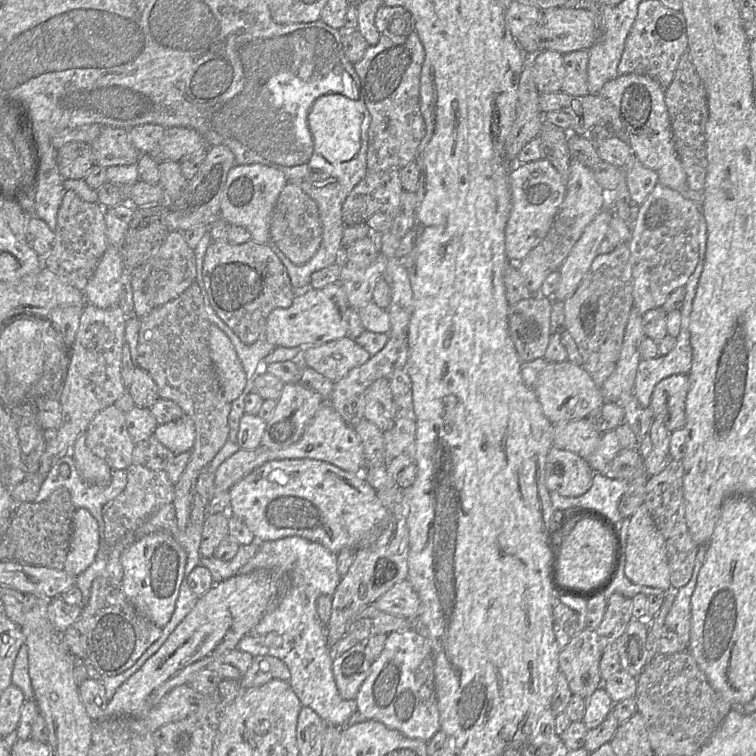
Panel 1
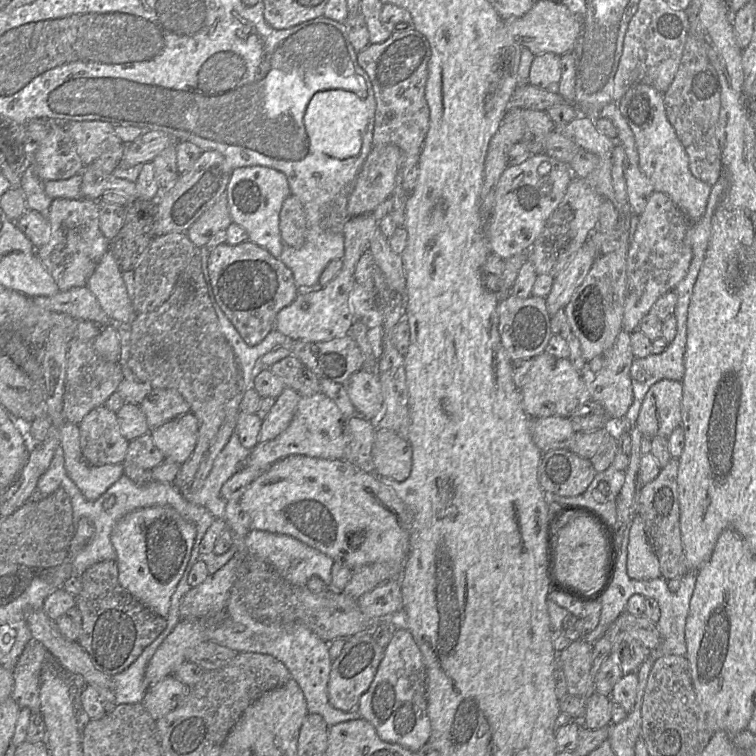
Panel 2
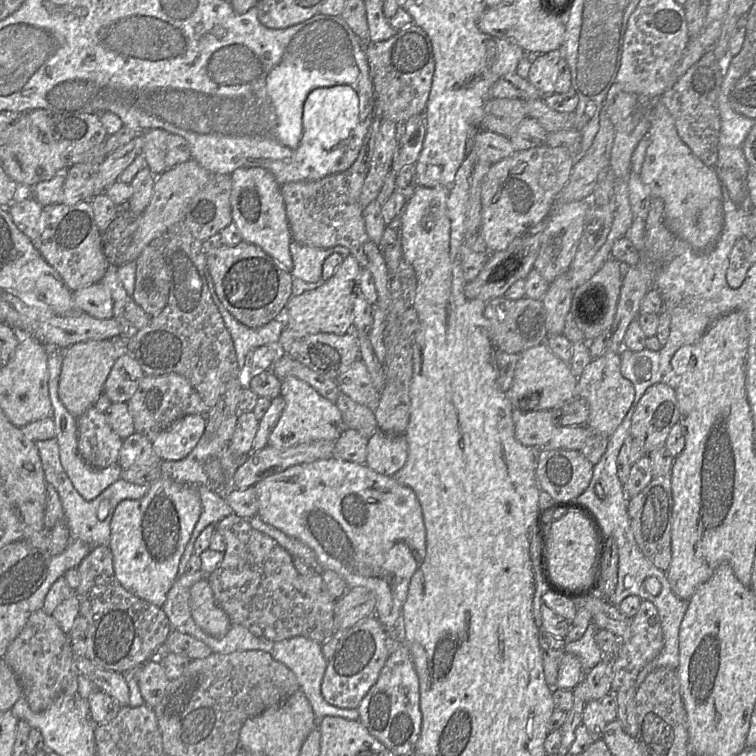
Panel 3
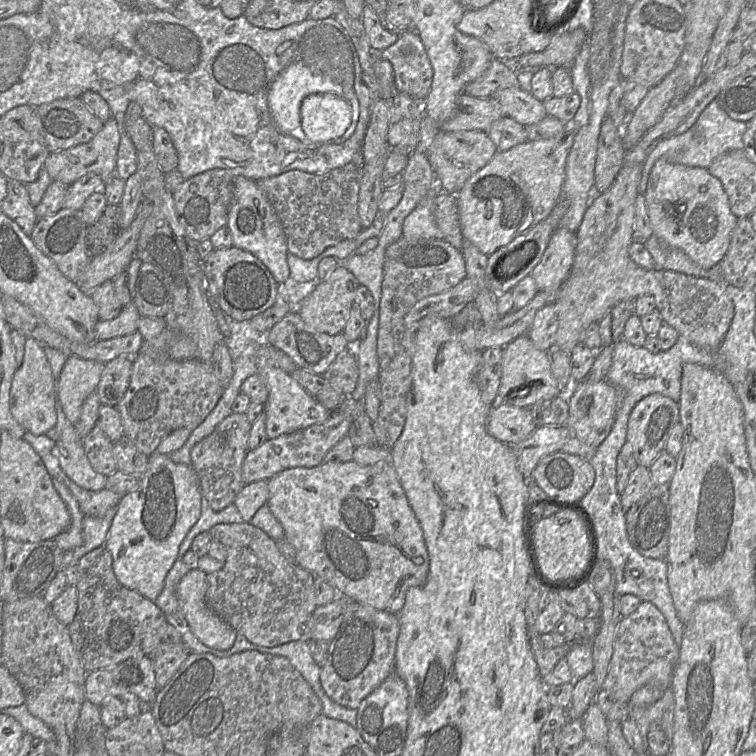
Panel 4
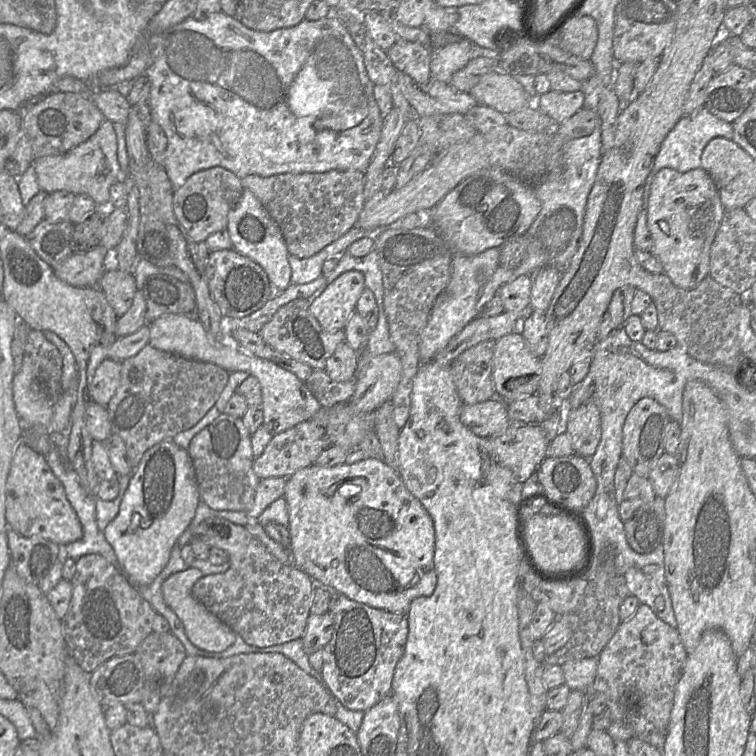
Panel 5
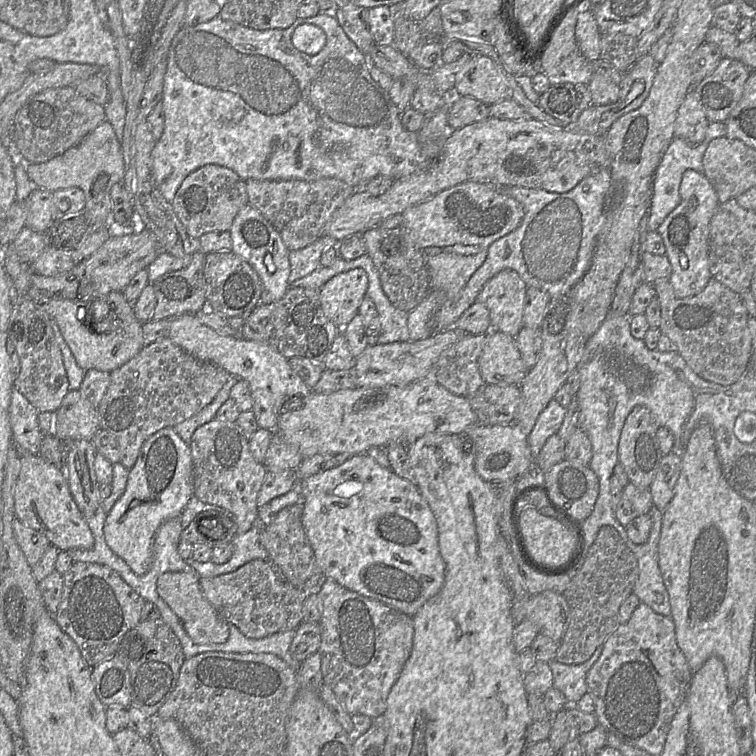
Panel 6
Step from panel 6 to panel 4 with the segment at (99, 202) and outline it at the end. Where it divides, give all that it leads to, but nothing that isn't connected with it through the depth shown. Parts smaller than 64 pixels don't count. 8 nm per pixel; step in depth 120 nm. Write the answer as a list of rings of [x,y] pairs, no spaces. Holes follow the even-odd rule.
[[[111,117],[103,124],[102,129],[87,143],[72,148],[50,153],[44,163],[44,168],[50,175],[52,182],[59,181],[71,185],[84,175],[94,173],[106,184],[115,176],[117,154],[120,145],[120,131],[116,120]]]

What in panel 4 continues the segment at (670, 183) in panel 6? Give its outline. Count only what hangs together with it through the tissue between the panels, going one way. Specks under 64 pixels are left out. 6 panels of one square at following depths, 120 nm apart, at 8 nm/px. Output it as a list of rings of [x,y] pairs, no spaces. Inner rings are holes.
[[[713,100],[687,131],[661,140],[653,146],[650,156],[643,165],[638,193],[644,196],[650,171],[654,163],[660,158],[676,164],[707,169],[718,156],[734,150],[742,151],[744,148],[743,134],[747,129],[747,125],[746,122],[730,118],[718,102]]]

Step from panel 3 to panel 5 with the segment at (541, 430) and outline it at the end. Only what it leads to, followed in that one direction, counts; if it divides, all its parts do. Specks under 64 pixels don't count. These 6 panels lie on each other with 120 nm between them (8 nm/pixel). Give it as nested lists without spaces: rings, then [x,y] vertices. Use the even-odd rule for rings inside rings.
[[[497,397],[473,405],[463,404],[460,421],[475,435],[484,438],[498,436],[512,424],[507,403]]]

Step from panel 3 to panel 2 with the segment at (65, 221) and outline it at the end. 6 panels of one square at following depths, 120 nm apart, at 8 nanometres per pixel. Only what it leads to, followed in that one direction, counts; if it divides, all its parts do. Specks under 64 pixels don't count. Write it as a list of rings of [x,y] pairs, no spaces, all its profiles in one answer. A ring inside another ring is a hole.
[[[56,198],[52,200],[47,220],[49,241],[37,248],[42,264],[60,291],[86,286],[109,247],[109,240],[103,235],[99,226],[98,201]]]

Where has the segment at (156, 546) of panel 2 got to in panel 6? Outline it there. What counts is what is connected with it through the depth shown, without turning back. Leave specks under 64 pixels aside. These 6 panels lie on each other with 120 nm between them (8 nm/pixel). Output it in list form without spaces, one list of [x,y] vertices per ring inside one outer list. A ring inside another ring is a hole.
[[[165,427],[150,436],[141,446],[137,461],[130,469],[124,493],[107,514],[104,538],[111,550],[121,557],[137,575],[144,575],[153,560],[153,542],[160,526],[172,518],[181,516],[194,495],[194,466],[191,449],[176,433],[174,427]]]

